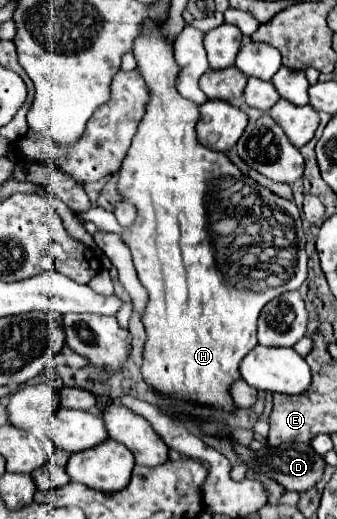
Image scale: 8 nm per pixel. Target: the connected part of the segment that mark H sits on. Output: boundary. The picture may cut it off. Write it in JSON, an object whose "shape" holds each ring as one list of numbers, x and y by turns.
{"shape":[[144,20,140,26,140,32,134,40,134,48,132,54,136,58,138,64,138,72,142,74,142,78,146,80,146,86,150,90,150,100,146,104,146,112,138,124,138,130,132,138,130,150,118,170,118,194,124,202,132,204,136,208,136,220,130,228,122,228,122,240,128,244,130,252,132,252,132,260,134,260,134,268,138,272,138,280,142,282,142,286,148,292,148,304,146,310,142,314,142,324,146,328,146,344,144,344,144,364,142,364,142,376,144,382,158,394,172,398,172,400,184,400,184,402,194,402,212,410,222,410,222,412,236,412,236,404,230,396,230,386,240,380,240,362,242,358,250,352,250,348,254,348,254,344,258,344,256,340,256,320,260,310,274,300,276,296,288,292,288,290,296,290,302,286,302,282,308,276,308,258,306,258,306,236,302,232,302,220,300,220,300,212,296,208,294,202,282,200,278,196,274,196,270,190,262,188,260,184,256,184,254,180,250,180,248,176,244,176,242,180,242,172,238,174,238,168,228,160,226,154,222,152,210,152,208,148,202,148,202,144,198,144,196,140,196,132,194,126,198,122,198,106,186,98,182,98,176,92,176,80,178,80,178,62,174,60,174,48,172,42,166,40,168,36,164,34,164,22,156,22,156,20]]}

